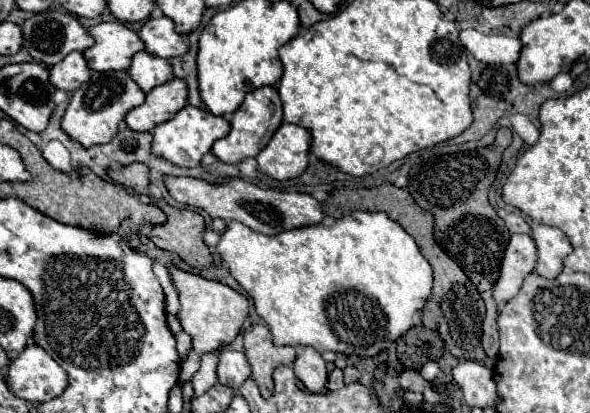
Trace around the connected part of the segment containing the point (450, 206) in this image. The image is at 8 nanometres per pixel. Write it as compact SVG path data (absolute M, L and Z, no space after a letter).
M499 135L499 139L487 147L477 147L465 153L451 153L429 157L419 165L413 165L409 171L409 187L407 191L415 199L415 203L433 213L435 217L435 237L443 251L463 269L463 273L475 283L481 293L487 313L483 321L485 335L481 339L483 349L489 357L497 357L499 341L497 341L497 303L493 299L493 285L499 279L499 265L503 253L507 249L511 233L507 231L503 219L489 205L487 193L497 177L503 151L511 137Z

